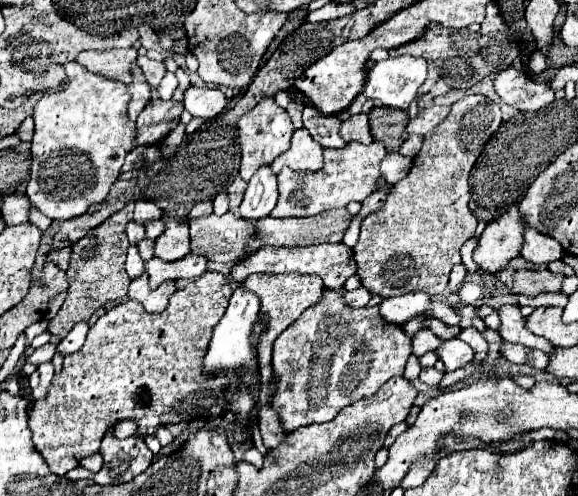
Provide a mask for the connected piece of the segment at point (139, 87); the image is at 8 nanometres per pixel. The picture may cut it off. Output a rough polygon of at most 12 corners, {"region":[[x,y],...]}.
{"region":[[134,66],[134,82],[128,86],[132,102],[130,120],[136,120],[142,108],[152,100],[152,88],[142,70]]}

